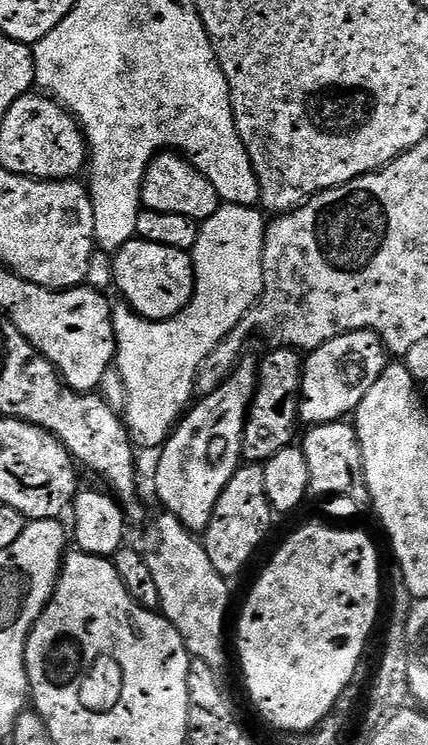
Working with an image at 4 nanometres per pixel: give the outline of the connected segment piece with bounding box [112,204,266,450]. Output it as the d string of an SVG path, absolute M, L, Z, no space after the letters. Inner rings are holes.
M224 204L210 219L200 224L198 242L190 253L192 268L196 271L196 285L190 302L174 318L169 320L147 320L137 316L127 304L112 304L112 325L116 331L116 358L114 368L120 373L124 383L124 403L122 419L128 436L137 449L159 449L172 434L172 429L180 423L194 400L196 391L196 371L202 358L238 326L238 322L256 307L264 289L264 229L265 213L259 207L247 208L237 204Z

